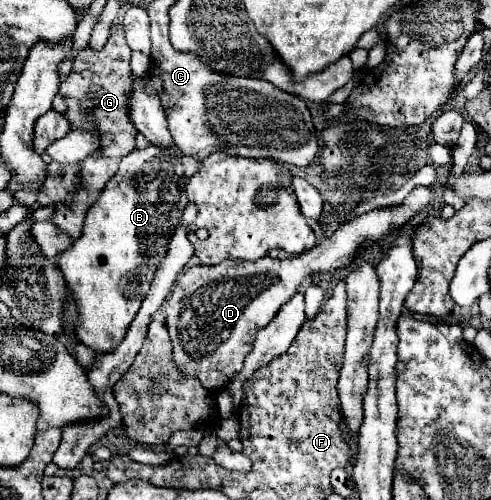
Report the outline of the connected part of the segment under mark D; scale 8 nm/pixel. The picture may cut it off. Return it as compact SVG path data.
M416 186L400 206L372 210L372 212L366 212L350 222L344 222L338 226L338 230L330 238L326 238L324 242L320 242L312 250L306 250L300 256L290 256L284 260L266 256L256 262L224 260L216 266L198 264L198 266L184 270L178 276L170 298L166 300L166 326L170 332L172 346L174 346L174 350L172 350L174 366L178 368L180 374L198 378L200 384L204 388L208 388L210 392L220 390L220 386L224 386L224 382L228 382L228 378L232 378L232 374L236 374L236 370L240 370L240 366L244 364L244 358L252 350L252 342L256 340L256 332L260 328L264 328L268 322L272 322L272 318L278 314L278 310L300 290L306 276L316 274L316 272L332 274L334 270L348 266L358 248L384 238L390 230L396 230L396 226L400 226L400 222L404 222L404 218L412 218L414 214L418 214L428 202L430 202L430 186Z

